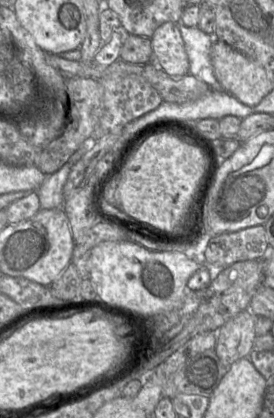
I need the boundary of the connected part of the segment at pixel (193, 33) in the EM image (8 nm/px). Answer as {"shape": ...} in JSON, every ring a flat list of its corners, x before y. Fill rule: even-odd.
{"shape":[[178,22,177,26,189,60,188,74,205,82,211,90,228,93,222,89,217,81,211,62,211,47,214,37,204,33,197,27,186,27,181,22]]}

